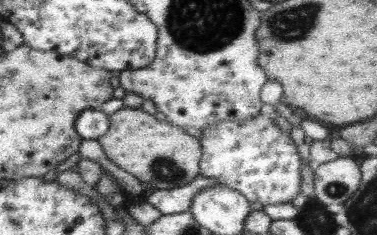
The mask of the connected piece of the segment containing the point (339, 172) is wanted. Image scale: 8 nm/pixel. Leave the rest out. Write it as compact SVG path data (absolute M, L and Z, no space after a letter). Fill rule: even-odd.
M339 155L335 160L313 168L312 197L334 215L355 192L360 181L360 168L353 159Z

